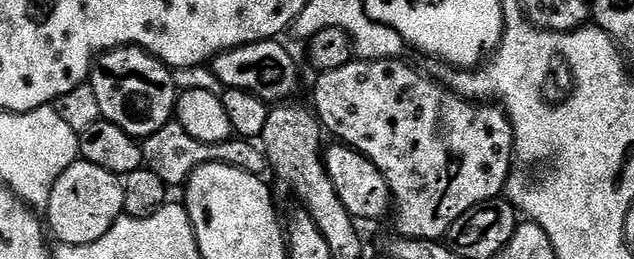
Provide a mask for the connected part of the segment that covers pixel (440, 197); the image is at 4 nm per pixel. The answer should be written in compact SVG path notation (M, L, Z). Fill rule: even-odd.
M360 59L342 65L342 69L334 69L325 75L317 74L316 88L312 91L312 103L314 114L320 120L320 126L325 132L337 135L339 142L345 147L353 147L355 151L360 151L372 164L384 175L384 180L394 204L394 215L396 211L396 227L401 236L405 239L435 239L443 240L447 236L450 225L466 213L476 203L481 203L487 199L495 199L505 190L510 178L510 172L514 167L514 148L516 142L512 136L512 122L508 120L508 115L503 107L499 105L477 105L469 101L463 95L457 95L454 91L449 91L443 83L436 82L429 77L423 70L415 71L408 63L403 63L400 59Z

